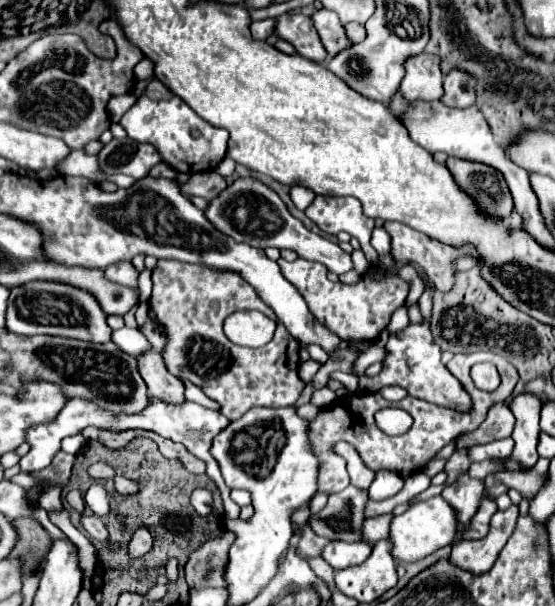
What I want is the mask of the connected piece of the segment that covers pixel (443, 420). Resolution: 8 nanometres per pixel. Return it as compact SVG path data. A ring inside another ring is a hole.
M476 352L476 354L456 354L448 364L446 368L462 382L464 390L472 396L472 412L456 412L456 410L450 410L450 408L442 408L442 406L436 406L436 404L430 404L430 402L424 402L424 400L418 400L418 398L404 398L396 404L392 404L394 408L402 408L406 410L414 422L410 426L408 432L400 434L400 436L388 436L384 434L376 422L374 422L374 414L382 408L388 408L388 400L384 400L378 392L368 392L368 394L350 394L342 400L338 400L338 404L342 408L348 410L348 416L352 416L352 420L336 420L336 414L334 414L334 404L330 408L322 408L320 414L310 422L310 440L314 444L314 452L316 456L320 458L320 480L318 480L318 492L328 492L328 494L334 494L338 490L344 488L344 466L326 466L326 450L330 450L336 442L340 440L346 440L350 442L358 454L362 456L362 460L366 462L366 466L374 472L386 468L386 470L392 470L396 472L398 476L402 478L408 478L410 474L422 470L428 460L432 460L436 456L438 450L442 450L448 442L452 442L454 438L458 438L460 434L470 434L474 432L484 420L486 420L486 414L490 410L490 406L498 404L498 402L506 402L510 400L512 396L512 390L518 382L518 372L516 368L502 356L496 356L496 354L490 354L490 352ZM476 362L490 362L498 368L498 374L502 378L502 384L494 390L494 392L484 392L484 390L478 390L470 378L470 368L472 364Z

